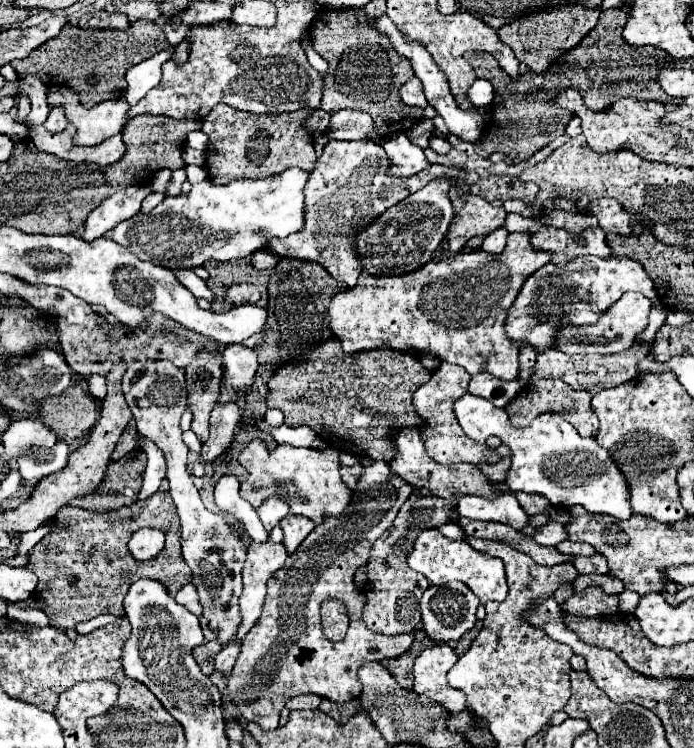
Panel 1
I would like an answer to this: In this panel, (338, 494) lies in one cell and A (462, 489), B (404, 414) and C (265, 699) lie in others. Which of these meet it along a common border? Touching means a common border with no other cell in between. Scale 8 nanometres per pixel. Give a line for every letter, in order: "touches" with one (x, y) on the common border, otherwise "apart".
A: apart
B: touches (334, 447)
C: touches (338, 513)

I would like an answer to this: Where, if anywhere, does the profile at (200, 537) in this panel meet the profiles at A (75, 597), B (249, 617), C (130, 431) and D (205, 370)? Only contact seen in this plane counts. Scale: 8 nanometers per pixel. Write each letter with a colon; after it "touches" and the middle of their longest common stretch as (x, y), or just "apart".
A: touches (180, 530)
B: touches (241, 594)
C: touches (136, 426)
D: touches (185, 387)

